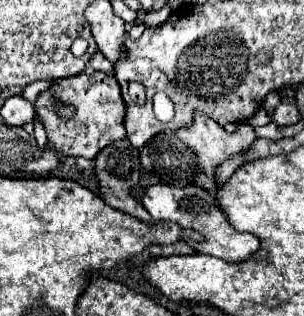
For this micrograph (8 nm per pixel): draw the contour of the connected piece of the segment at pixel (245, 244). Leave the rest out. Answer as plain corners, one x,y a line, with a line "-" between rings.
152,184
146,186
146,192
140,198
142,206
150,212
152,218
156,220
170,220
180,224
182,228
190,228
196,230
204,236
202,242
192,242
194,250
200,254
210,254
228,262
242,262
248,256
252,256
258,248
260,248
260,240
252,234
242,234
236,232
228,222
226,216
220,212
220,208
216,206
216,200
212,194
208,194
202,188
196,186
184,186
184,188
176,188
170,184

